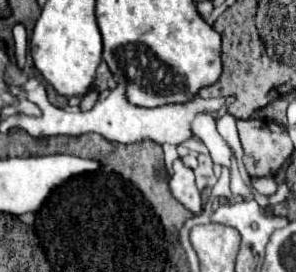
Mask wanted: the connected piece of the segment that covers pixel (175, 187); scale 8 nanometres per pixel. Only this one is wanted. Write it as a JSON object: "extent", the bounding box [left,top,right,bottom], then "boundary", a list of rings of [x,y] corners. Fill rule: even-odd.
{"extent":[169,158,203,214],"boundary":[[[179,158],[173,162],[173,176],[169,180],[169,188],[173,196],[193,214],[199,214],[203,208],[201,202],[201,192],[195,186],[195,176],[193,170],[187,168]]]}

